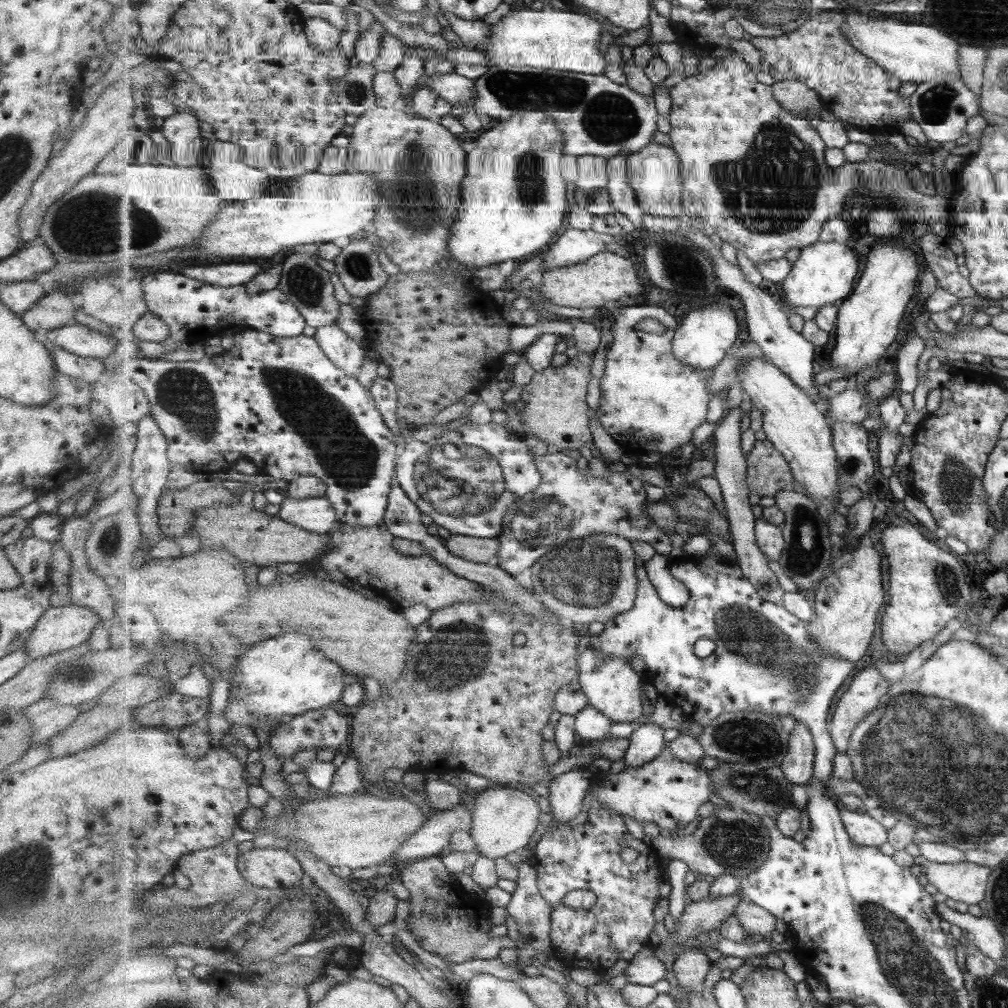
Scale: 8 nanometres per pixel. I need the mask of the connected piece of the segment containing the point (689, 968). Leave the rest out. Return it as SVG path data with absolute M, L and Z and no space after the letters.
M686 948L678 956L673 964L673 972L678 982L685 988L685 993L694 993L695 991L703 991L703 982L711 970L712 961L709 956L700 948Z

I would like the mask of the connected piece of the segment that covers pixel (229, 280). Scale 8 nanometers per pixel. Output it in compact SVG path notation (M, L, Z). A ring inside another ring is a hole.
M215 264L215 266L185 266L181 274L193 276L195 280L201 280L205 284L229 288L233 286L247 285L261 268L257 264Z

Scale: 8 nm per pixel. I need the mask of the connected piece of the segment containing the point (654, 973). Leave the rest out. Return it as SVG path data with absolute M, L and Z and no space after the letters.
M653 946L641 949L623 971L628 983L653 986L661 978L667 976L665 964L653 953Z

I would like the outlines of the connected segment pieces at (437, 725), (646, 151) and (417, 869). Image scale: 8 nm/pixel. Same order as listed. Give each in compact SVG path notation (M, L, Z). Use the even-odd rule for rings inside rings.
M385 522L381 526L356 526L356 528L350 524L341 524L329 534L329 537L330 547L325 552L325 555L321 554L319 556L319 563L317 565L318 568L323 569L328 574L329 578L342 583L347 588L360 592L363 596L367 596L387 608L393 609L393 611L402 612L403 610L407 610L407 608L411 608L411 606L424 604L432 612L432 615L417 627L417 635L415 635L415 640L413 640L413 648L409 648L407 667L405 667L403 678L392 685L381 685L379 696L375 700L369 700L364 697L363 702L360 704L360 709L352 718L352 732L348 754L359 761L361 769L365 769L362 772L364 772L363 777L367 781L367 784L391 788L390 781L383 777L385 776L385 772L390 768L399 769L404 772L419 771L423 774L427 774L427 772L441 774L446 771L469 771L488 778L491 780L492 785L500 785L505 782L511 782L511 780L530 785L534 782L541 783L541 780L545 779L548 782L550 780L549 784L551 784L555 777L547 776L550 767L545 763L545 757L543 757L543 745L545 742L543 732L544 728L549 725L549 718L553 714L557 692L561 690L561 687L567 686L567 684L571 684L573 680L579 678L580 653L577 652L579 640L573 636L573 632L567 630L567 626L571 628L574 625L564 621L563 618L555 615L555 613L551 613L551 611L547 615L547 621L539 621L537 618L525 614L522 608L519 608L512 600L509 600L500 592L495 592L483 584L460 577L447 565L435 560L435 557L429 555L404 555L394 547L396 536L386 527ZM517 634L522 634L527 639L521 648L515 646L515 636Z
M652 143L629 156L629 181L635 189L637 199L643 211L652 215L656 220L662 217L676 218L685 212L683 194L685 182L681 171L681 159L674 148ZM676 153L676 154L675 154Z
M440 856L427 857L410 862L403 869L403 872L397 874L396 877L411 894L409 899L411 915L409 915L405 922L410 927L411 934L415 937L421 948L440 956L446 964L462 963L475 959L495 959L502 948L507 948L507 946L511 948L513 946L512 938L509 938L507 944L503 944L503 940L505 940L503 936L491 939L487 935L493 927L489 921L491 903L489 903L487 898L481 899L478 896L470 896L461 891L456 885L455 875L445 868L445 864L441 861Z

